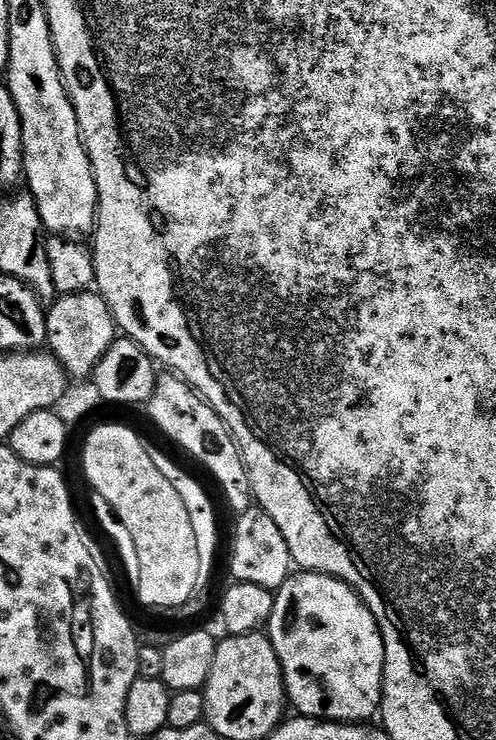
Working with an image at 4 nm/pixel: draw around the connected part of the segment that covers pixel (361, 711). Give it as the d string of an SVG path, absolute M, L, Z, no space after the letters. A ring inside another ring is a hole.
M343 584L340 587L340 622L314 622L314 628L298 628L298 642L296 642L296 654L278 654L278 662L282 666L282 674L284 675L284 690L286 693L286 700L289 705L292 704L297 708L299 715L301 717L307 718L309 720L331 720L334 724L359 724L361 722L371 721L371 716L375 717L380 711L380 695L384 692L384 643L382 642L382 634L380 633L380 627L378 622L374 618L374 614L369 610L366 605L364 605L364 600L360 597L354 589L352 589L349 584Z

